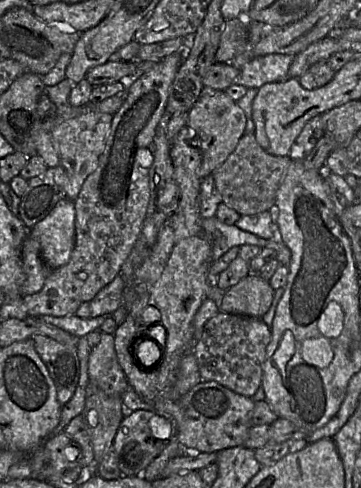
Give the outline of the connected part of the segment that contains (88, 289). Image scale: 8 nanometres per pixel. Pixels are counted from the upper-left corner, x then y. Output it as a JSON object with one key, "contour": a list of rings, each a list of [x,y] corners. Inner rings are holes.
{"contour":[[[176,51],[166,56],[138,78],[123,77],[120,80],[126,85],[126,89],[124,89],[126,92],[119,92],[116,95],[123,96],[124,102],[113,115],[104,150],[99,156],[96,168],[85,179],[78,196],[73,200],[75,207],[75,246],[66,264],[50,270],[40,291],[22,297],[30,317],[73,315],[83,302],[90,302],[102,288],[119,274],[139,237],[150,200],[149,168],[141,165],[139,151],[148,148],[153,142],[160,119],[166,112],[169,88],[185,59],[185,51]]]}

